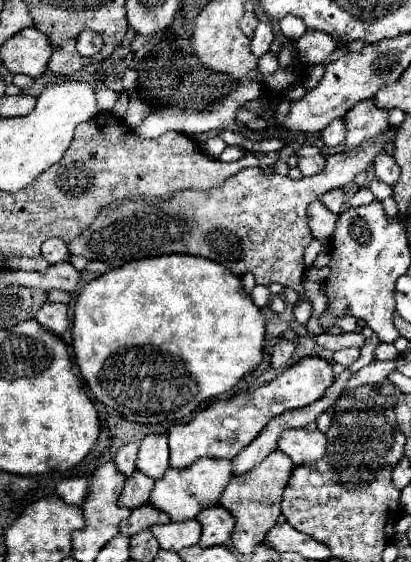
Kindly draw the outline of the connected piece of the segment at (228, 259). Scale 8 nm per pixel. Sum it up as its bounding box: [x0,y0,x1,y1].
[68,130,392,325]

